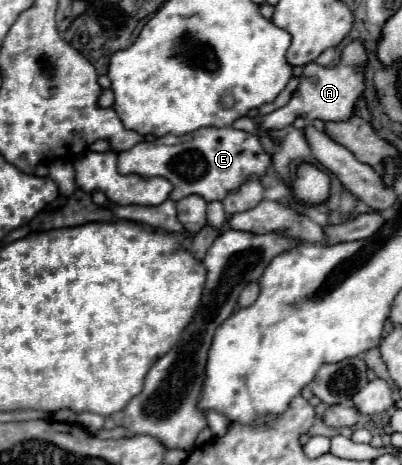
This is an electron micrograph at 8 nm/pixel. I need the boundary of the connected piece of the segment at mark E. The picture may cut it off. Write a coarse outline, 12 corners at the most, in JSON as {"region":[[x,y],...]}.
{"region":[[228,128],[140,142],[120,174],[162,176],[178,202],[224,200],[270,154]]}

